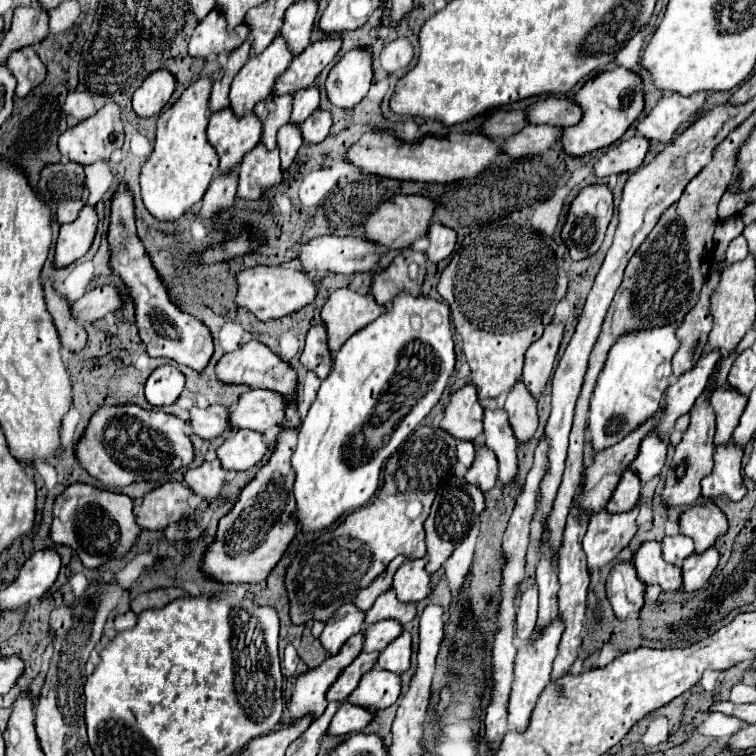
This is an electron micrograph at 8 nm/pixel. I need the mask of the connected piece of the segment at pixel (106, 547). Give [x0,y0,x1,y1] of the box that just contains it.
[50,484,142,568]

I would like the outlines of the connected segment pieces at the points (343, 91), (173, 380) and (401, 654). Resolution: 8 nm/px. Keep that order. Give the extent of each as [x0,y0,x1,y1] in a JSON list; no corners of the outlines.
[[326,50,372,108],[146,364,184,406],[376,632,412,674]]

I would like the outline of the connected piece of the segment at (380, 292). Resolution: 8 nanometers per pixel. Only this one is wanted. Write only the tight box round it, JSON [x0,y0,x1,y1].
[372,248,426,306]

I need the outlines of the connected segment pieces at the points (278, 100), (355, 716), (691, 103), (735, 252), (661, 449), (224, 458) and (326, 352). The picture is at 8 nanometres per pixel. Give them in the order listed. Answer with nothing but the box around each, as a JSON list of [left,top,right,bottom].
[[254,96,292,148],[326,702,374,736],[638,92,706,142],[726,234,748,264],[630,434,666,484],[218,430,268,470],[300,326,334,378]]

